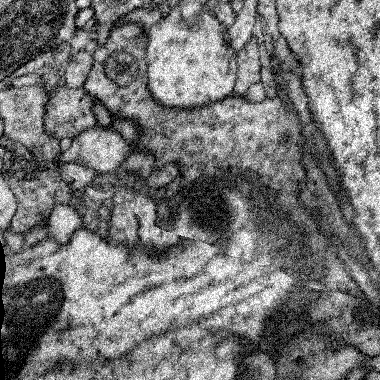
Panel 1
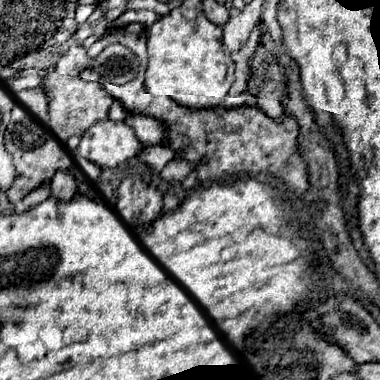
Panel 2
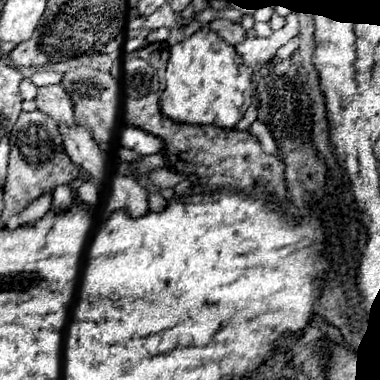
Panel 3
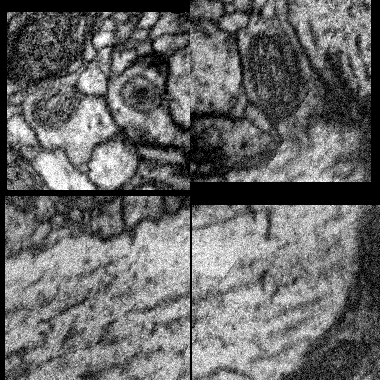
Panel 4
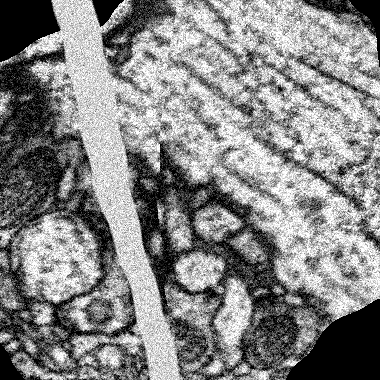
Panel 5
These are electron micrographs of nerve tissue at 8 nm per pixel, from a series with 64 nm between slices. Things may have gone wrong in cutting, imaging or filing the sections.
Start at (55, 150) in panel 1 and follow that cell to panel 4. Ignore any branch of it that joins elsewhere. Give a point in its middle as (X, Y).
(17, 132)

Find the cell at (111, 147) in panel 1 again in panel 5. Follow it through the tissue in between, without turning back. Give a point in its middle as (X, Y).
(199, 270)

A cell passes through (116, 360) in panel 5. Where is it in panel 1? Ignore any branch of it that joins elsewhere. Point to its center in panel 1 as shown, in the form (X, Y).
(77, 73)

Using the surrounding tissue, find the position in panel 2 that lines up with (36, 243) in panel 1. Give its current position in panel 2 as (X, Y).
(35, 211)

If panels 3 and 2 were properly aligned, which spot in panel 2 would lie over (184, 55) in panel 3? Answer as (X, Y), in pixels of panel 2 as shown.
(165, 34)

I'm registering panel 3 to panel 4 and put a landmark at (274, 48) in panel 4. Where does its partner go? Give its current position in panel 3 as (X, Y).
(293, 81)

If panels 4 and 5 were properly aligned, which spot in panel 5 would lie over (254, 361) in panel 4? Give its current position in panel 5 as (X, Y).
(315, 41)

